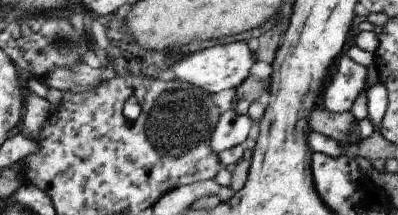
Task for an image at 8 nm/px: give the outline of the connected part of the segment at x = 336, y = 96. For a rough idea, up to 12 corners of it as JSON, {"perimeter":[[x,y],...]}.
{"perimeter":[[345,51],[322,90],[325,109],[350,111],[367,70]]}

